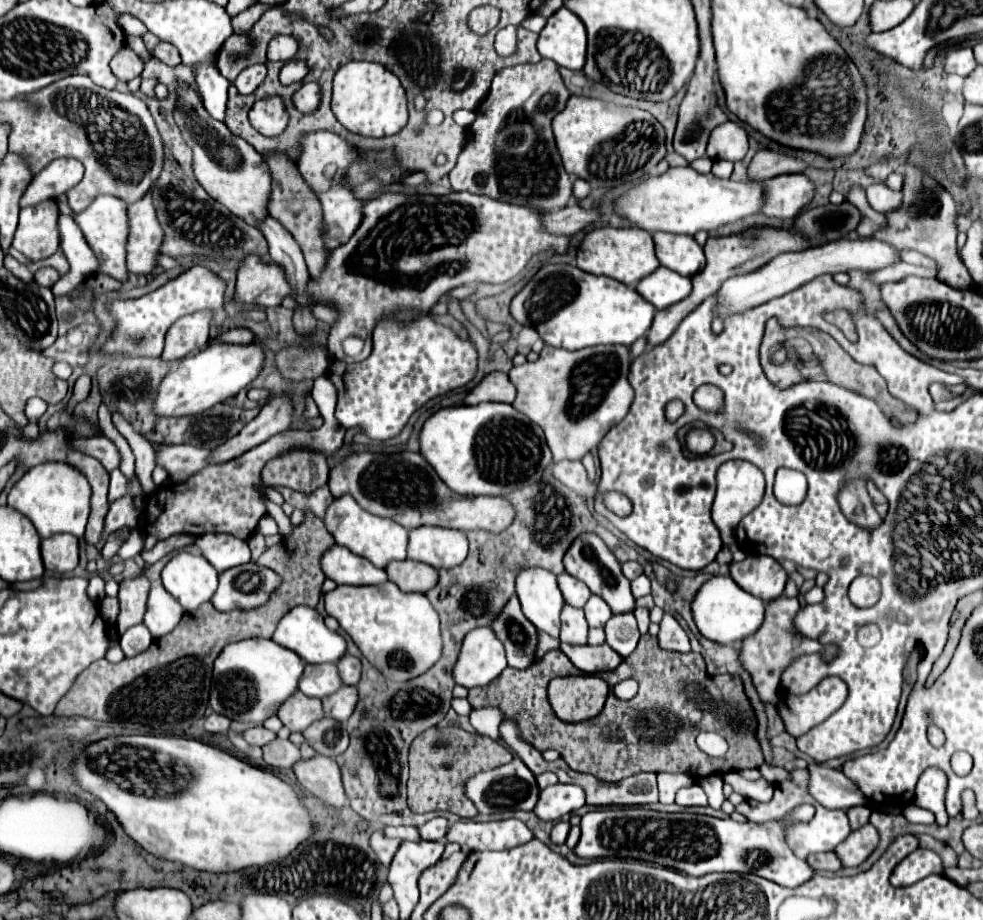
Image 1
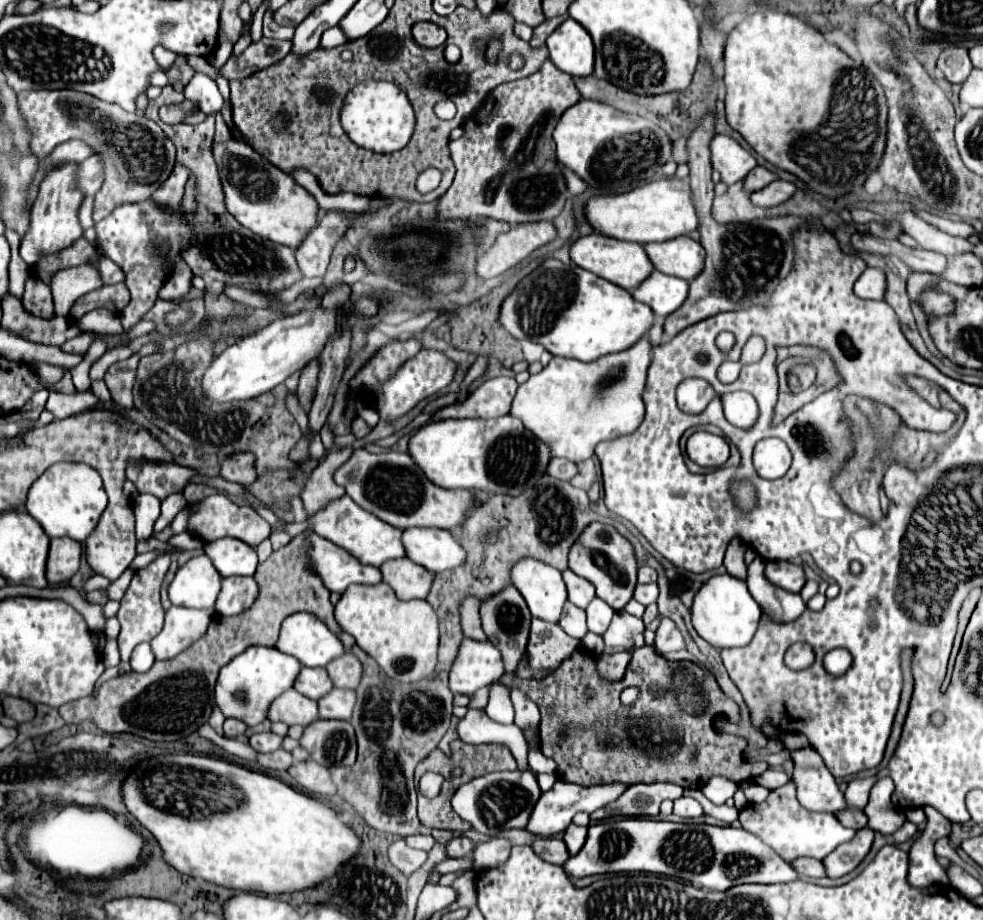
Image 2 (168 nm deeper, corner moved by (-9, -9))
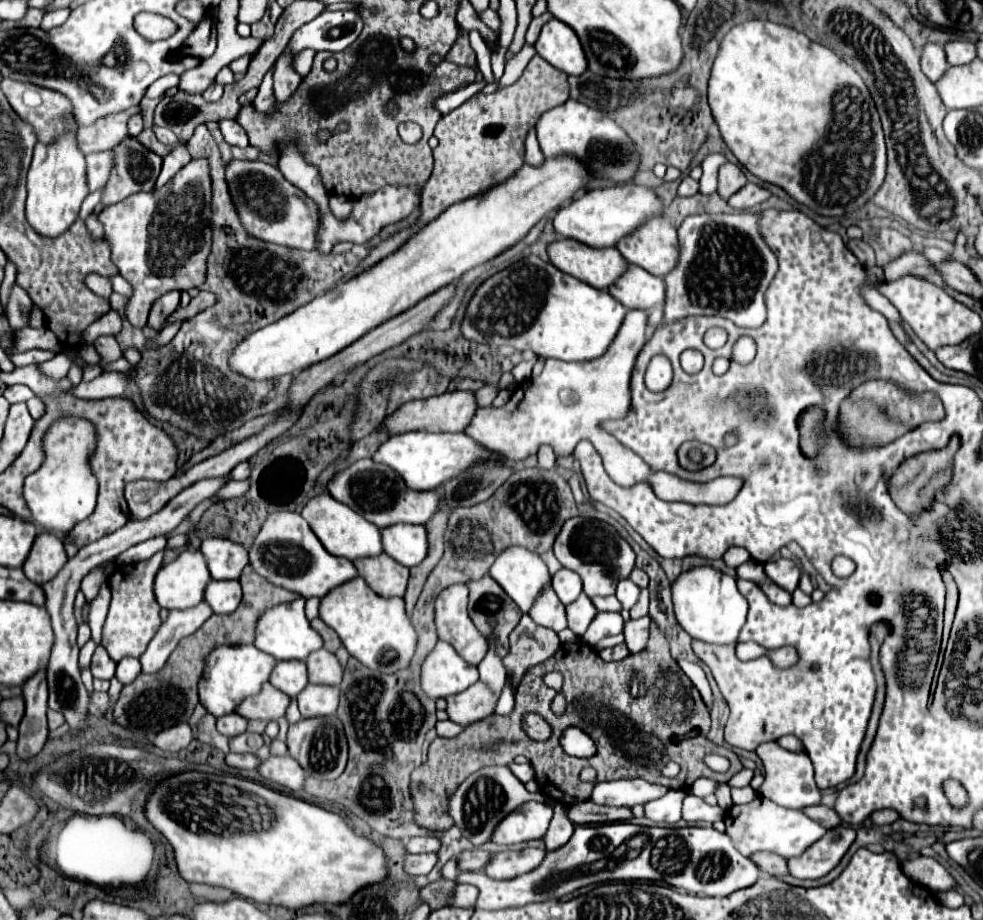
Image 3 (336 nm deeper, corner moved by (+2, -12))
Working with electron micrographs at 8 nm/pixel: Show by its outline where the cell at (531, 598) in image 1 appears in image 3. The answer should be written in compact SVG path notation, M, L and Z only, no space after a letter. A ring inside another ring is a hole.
M506 548L490 568L490 576L504 588L504 592L520 606L524 614L530 612L538 594L550 586L550 572L542 558L526 548Z

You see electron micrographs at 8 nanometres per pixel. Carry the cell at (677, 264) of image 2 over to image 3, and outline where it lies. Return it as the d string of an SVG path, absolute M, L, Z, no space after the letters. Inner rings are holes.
M668 216L648 220L632 236L620 240L616 248L630 264L640 266L660 278L674 270L680 254L676 228Z

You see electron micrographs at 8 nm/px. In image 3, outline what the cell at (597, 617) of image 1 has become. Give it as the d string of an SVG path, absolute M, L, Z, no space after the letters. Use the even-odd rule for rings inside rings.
M582 592L582 594L578 596L576 602L572 602L572 604L566 606L568 628L570 628L570 630L580 638L580 636L586 632L586 628L590 626L590 622L594 620L596 614L598 614L596 606L594 606L592 600Z

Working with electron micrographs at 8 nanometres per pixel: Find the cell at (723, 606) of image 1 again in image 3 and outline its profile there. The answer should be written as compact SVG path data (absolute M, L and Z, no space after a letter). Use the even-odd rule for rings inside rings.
M710 566L692 568L678 576L672 584L672 602L678 624L694 638L708 644L736 644L746 624L748 602L736 588L736 578L722 574Z

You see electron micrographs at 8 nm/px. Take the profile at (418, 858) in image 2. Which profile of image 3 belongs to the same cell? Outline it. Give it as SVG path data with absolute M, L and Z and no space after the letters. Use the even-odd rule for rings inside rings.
M406 854L404 856L404 870L406 874L428 874L436 864L436 854Z

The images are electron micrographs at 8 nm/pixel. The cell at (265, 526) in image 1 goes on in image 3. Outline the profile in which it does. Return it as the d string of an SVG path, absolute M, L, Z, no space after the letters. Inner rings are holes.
M328 492L318 494L312 500L308 500L308 504L302 510L302 518L308 522L308 526L318 536L322 546L334 556L344 556L344 558L354 562L358 558L378 556L378 554L384 552L380 530L372 522L368 522L360 514L356 514L352 508L348 508L342 502L334 500Z

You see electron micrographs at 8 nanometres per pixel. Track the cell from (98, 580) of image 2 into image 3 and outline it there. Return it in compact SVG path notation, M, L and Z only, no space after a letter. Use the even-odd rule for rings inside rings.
M105 581L102 583L96 598L91 602L88 616L91 638L97 645L101 643L102 627L108 613L110 600L111 590L107 581Z

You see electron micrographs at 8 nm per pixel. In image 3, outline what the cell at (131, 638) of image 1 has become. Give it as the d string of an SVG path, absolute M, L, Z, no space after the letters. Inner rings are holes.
M122 658L118 662L118 668L116 668L116 678L122 682L122 684L130 684L136 676L140 674L140 662L138 658Z

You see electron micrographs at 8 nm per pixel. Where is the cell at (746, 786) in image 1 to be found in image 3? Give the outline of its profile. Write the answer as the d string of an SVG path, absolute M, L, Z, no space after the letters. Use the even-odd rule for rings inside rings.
M746 786L746 788L732 788L732 800L734 800L734 804L748 804L756 796L758 796L756 790L752 790L750 786Z

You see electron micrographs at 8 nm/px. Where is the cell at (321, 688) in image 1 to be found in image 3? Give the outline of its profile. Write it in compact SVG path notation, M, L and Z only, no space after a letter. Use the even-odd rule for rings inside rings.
M284 660L278 662L272 676L270 676L270 684L276 686L278 690L282 690L284 694L288 694L290 698L298 696L306 686L308 686L308 670L304 662L292 662L292 660Z

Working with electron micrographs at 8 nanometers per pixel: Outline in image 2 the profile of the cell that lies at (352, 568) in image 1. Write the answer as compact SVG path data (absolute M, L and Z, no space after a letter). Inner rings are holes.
M317 533L307 537L309 559L313 561L313 571L321 577L329 591L343 593L351 583L375 585L381 583L381 571L371 565L363 565L353 559L345 549L329 543Z

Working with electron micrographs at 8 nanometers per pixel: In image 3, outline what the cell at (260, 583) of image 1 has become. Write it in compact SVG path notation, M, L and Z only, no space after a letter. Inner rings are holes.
M212 580L206 586L204 600L210 604L214 614L232 614L242 600L240 582L238 580Z

